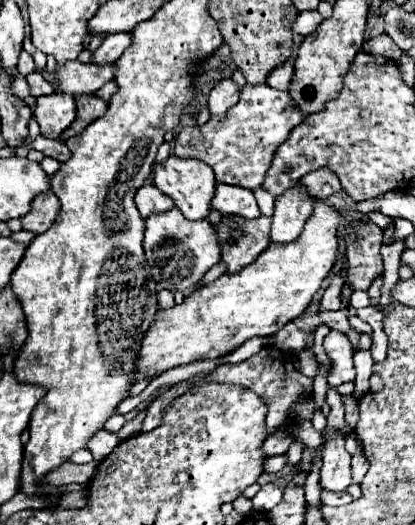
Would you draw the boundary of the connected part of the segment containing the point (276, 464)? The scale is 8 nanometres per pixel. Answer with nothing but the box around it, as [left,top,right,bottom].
[262,455,286,473]

